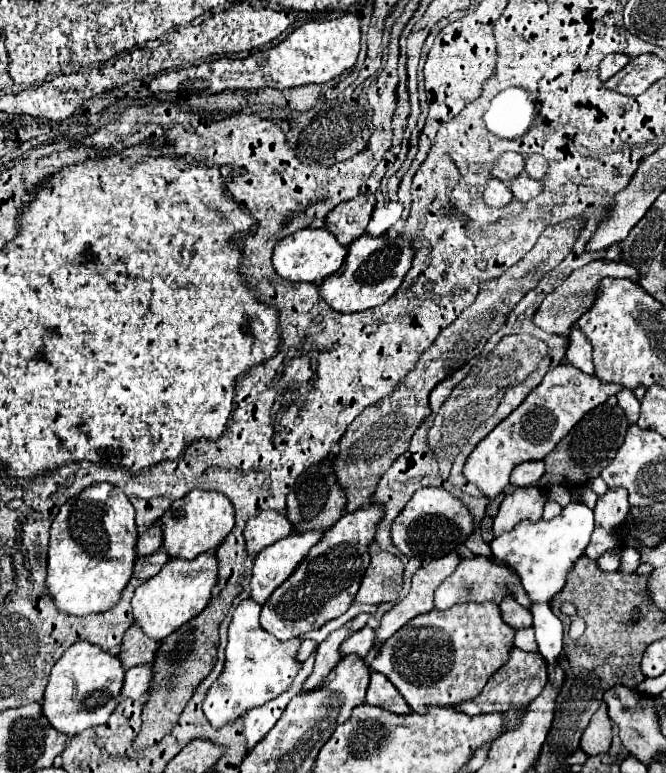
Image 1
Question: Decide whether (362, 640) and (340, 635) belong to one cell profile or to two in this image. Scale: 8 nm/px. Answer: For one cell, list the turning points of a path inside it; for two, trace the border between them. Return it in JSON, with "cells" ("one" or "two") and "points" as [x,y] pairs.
{"cells":"two","points":[[344,656],[340,652],[341,645],[351,635],[363,629],[371,621]]}

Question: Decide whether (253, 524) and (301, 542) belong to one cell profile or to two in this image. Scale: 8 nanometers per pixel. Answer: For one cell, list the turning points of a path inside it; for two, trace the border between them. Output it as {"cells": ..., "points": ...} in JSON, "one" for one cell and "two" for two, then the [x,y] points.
{"cells":"two","points":[[256,556],[263,549],[269,547],[269,545],[273,545],[279,539],[287,537],[287,535],[294,532]]}

